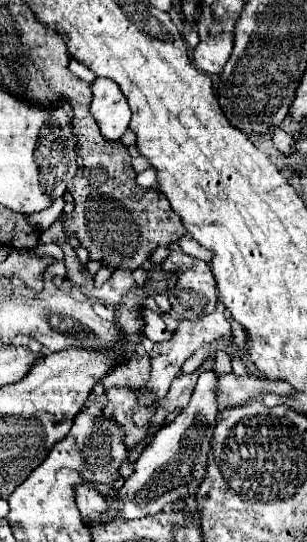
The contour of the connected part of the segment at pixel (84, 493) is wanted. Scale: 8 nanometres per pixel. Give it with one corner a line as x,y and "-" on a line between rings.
79,483
75,487
75,501
85,519
97,519
97,515
105,511
105,503
109,503
109,497
97,495
91,483

